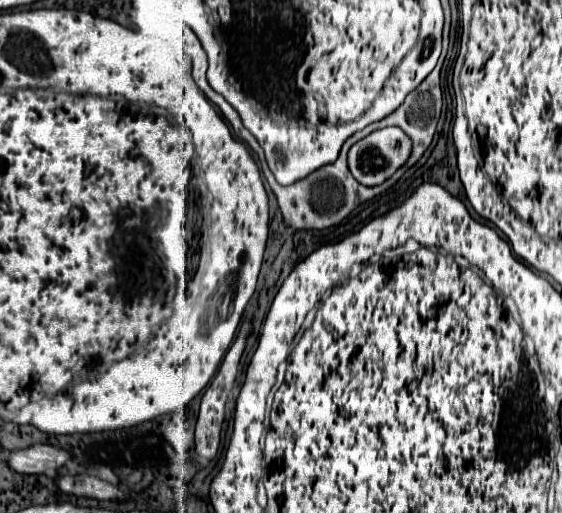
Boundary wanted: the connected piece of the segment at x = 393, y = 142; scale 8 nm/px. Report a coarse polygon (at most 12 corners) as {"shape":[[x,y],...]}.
{"shape":[[400,127],[352,145],[348,165],[372,187],[408,161],[412,139]]}

